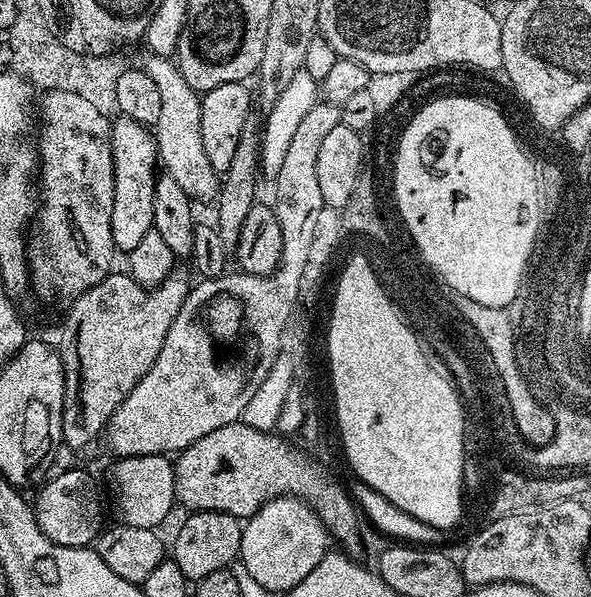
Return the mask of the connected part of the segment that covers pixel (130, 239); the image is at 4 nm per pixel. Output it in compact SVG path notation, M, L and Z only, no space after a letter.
M120 116L112 122L110 148L114 160L114 212L110 212L110 232L117 251L126 256L146 232L153 230L154 192L158 177L156 139L149 127Z

